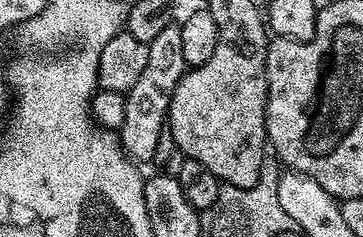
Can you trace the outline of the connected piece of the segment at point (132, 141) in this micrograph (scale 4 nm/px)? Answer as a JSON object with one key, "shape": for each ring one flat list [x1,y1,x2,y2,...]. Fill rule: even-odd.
{"shape":[[171,25,156,36,156,41,148,44,148,65,140,73,140,81,125,92,126,108,124,125,120,128,120,146,135,164,150,163,156,153,156,141,167,126,170,102,176,85,188,68,180,46,180,26]]}

